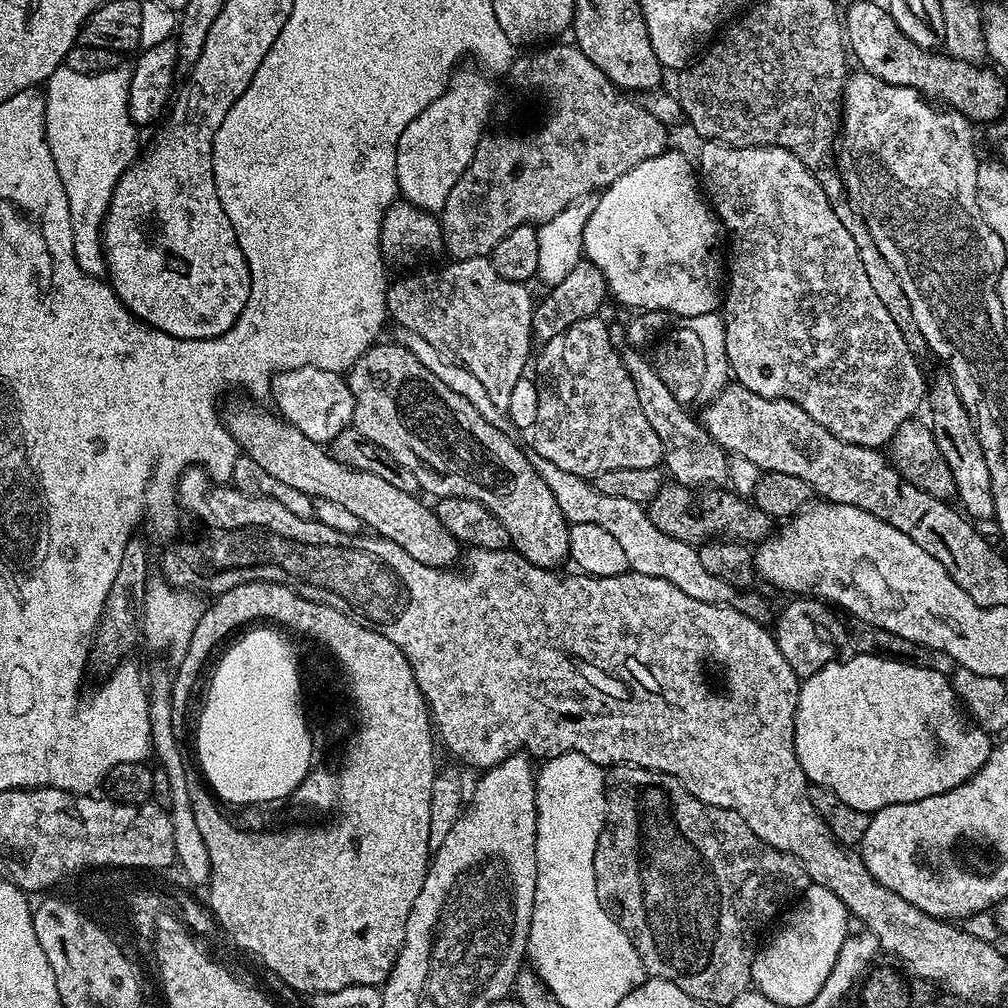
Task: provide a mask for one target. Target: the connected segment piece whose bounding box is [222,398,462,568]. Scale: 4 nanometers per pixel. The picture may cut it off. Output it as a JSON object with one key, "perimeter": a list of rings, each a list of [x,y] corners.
{"perimeter":[[[251,399],[227,400],[222,406],[222,419],[226,430],[234,438],[237,449],[262,466],[271,477],[278,478],[283,485],[292,486],[314,501],[329,499],[350,510],[360,518],[365,529],[375,535],[402,546],[410,558],[431,568],[452,568],[461,559],[462,545],[438,522],[435,507],[423,504],[415,492],[398,490],[398,486],[378,478],[378,474],[366,474],[366,470],[354,470],[332,456],[325,445],[314,442],[294,426],[290,426],[283,416],[275,411],[267,412],[259,408],[259,403]]]}

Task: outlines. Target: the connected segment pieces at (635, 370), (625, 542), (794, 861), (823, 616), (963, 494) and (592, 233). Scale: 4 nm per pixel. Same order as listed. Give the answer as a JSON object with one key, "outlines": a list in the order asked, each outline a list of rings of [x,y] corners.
{"outlines":[[[[631,346],[620,348],[620,357],[626,366],[626,374],[630,374],[634,390],[638,393],[638,403],[641,404],[650,427],[654,429],[654,434],[658,434],[662,442],[664,451],[662,464],[667,475],[673,481],[693,490],[723,485],[725,483],[723,480],[729,479],[730,476],[729,453],[725,452],[718,442],[714,442],[714,438],[705,430],[703,423],[697,417],[695,420],[688,413],[689,409],[680,404],[678,398],[674,398],[674,394],[670,394],[670,386],[666,386],[666,382],[662,382],[662,378],[656,373],[655,363],[644,356],[647,355],[641,349]]],[[[536,456],[534,463],[542,482],[546,482],[546,486],[550,486],[550,491],[558,501],[558,508],[562,510],[569,525],[593,524],[602,526],[602,530],[609,531],[621,544],[622,551],[626,553],[626,562],[631,571],[638,574],[650,574],[650,578],[662,578],[666,582],[678,586],[678,590],[682,590],[682,594],[690,594],[690,598],[698,598],[698,602],[726,604],[730,608],[737,608],[739,612],[750,618],[761,622],[767,621],[768,604],[756,593],[756,590],[737,590],[730,582],[710,574],[710,570],[706,570],[706,566],[702,566],[700,553],[693,545],[682,542],[678,538],[670,538],[670,534],[662,534],[662,530],[658,530],[658,526],[654,526],[654,522],[650,522],[645,505],[630,502],[627,498],[614,498],[611,494],[602,494],[597,490],[595,483],[589,482],[578,474],[570,474],[570,470],[558,470],[558,466],[554,466],[554,462],[546,462],[546,458],[541,456]]],[[[621,764],[613,767],[607,773],[606,787],[608,813],[604,819],[604,829],[598,838],[598,846],[594,850],[594,878],[601,904],[630,938],[638,958],[644,964],[644,971],[649,977],[674,982],[674,986],[678,986],[678,990],[686,990],[686,994],[690,994],[690,998],[702,1001],[705,1006],[712,1006],[712,1004],[726,1006],[730,1002],[734,1002],[734,998],[738,998],[753,987],[752,963],[761,947],[762,937],[769,931],[768,923],[776,915],[779,917],[793,901],[803,896],[804,891],[808,889],[810,881],[802,862],[798,862],[798,858],[770,846],[762,838],[758,838],[758,834],[754,834],[754,830],[750,830],[750,826],[746,826],[746,822],[734,810],[710,806],[706,802],[694,798],[694,794],[690,794],[684,783],[676,776],[665,772],[655,772],[649,768],[634,768],[630,764]]],[[[792,598],[780,612],[776,620],[774,635],[778,650],[782,650],[782,658],[790,662],[790,670],[794,670],[797,678],[807,678],[818,674],[818,670],[833,663],[841,655],[844,643],[849,643],[850,632],[839,620],[837,609],[833,605],[815,598]]],[[[940,370],[936,377],[931,377],[926,388],[926,408],[932,411],[930,427],[938,450],[948,464],[950,474],[956,483],[956,496],[960,500],[959,507],[973,521],[991,521],[996,514],[990,466],[986,466],[986,454],[982,450],[982,442],[978,442],[978,434],[974,430],[974,422],[962,406],[962,398],[954,386],[954,378],[947,370]]],[[[675,150],[663,152],[646,162],[638,162],[638,166],[634,166],[634,170],[626,170],[626,174],[622,174],[622,178],[618,178],[618,182],[614,182],[599,193],[599,197],[598,206],[594,206],[594,214],[590,214],[590,222],[586,224],[584,231],[584,256],[587,263],[598,266],[598,270],[604,275],[611,299],[616,299],[618,303],[625,304],[628,308],[636,308],[632,310],[662,311],[673,317],[677,316],[677,318],[710,314],[721,307],[722,293],[726,288],[726,233],[720,217],[716,214],[716,209],[706,199],[705,193],[698,183],[698,172],[693,161],[691,164],[682,153],[675,152]]]]}

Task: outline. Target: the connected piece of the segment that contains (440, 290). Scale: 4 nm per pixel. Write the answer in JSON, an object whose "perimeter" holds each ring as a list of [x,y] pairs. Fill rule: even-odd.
{"perimeter":[[[486,256],[452,260],[445,268],[433,272],[420,271],[401,275],[404,276],[401,280],[393,279],[389,283],[388,316],[396,319],[399,327],[422,334],[430,346],[464,365],[482,382],[486,394],[490,394],[490,402],[507,410],[514,386],[526,376],[524,367],[527,364],[529,367],[533,355],[534,299],[527,287],[502,278]]]}

